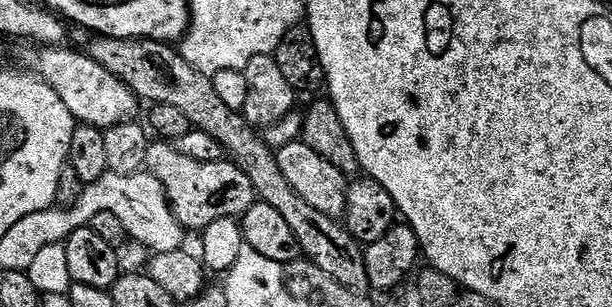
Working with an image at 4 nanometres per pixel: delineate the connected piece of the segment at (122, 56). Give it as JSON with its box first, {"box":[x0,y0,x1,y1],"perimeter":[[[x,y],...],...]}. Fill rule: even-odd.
{"box":[88,35,370,291],"perimeter":[[[101,35],[89,39],[88,56],[100,63],[104,71],[112,71],[112,75],[116,75],[116,79],[120,79],[120,83],[124,83],[139,99],[150,105],[180,107],[180,112],[188,115],[193,128],[212,135],[212,139],[222,145],[225,156],[238,165],[248,179],[252,179],[257,200],[268,203],[268,207],[274,208],[288,222],[288,227],[300,242],[305,260],[316,263],[320,271],[332,275],[336,283],[344,283],[344,287],[359,291],[370,289],[368,267],[364,267],[365,248],[344,228],[341,220],[324,215],[324,211],[316,211],[316,207],[304,203],[304,199],[292,191],[292,183],[288,183],[288,179],[284,179],[284,171],[280,171],[277,152],[239,110],[223,103],[207,74],[196,71],[196,67],[184,60],[173,44],[164,41]]]}

